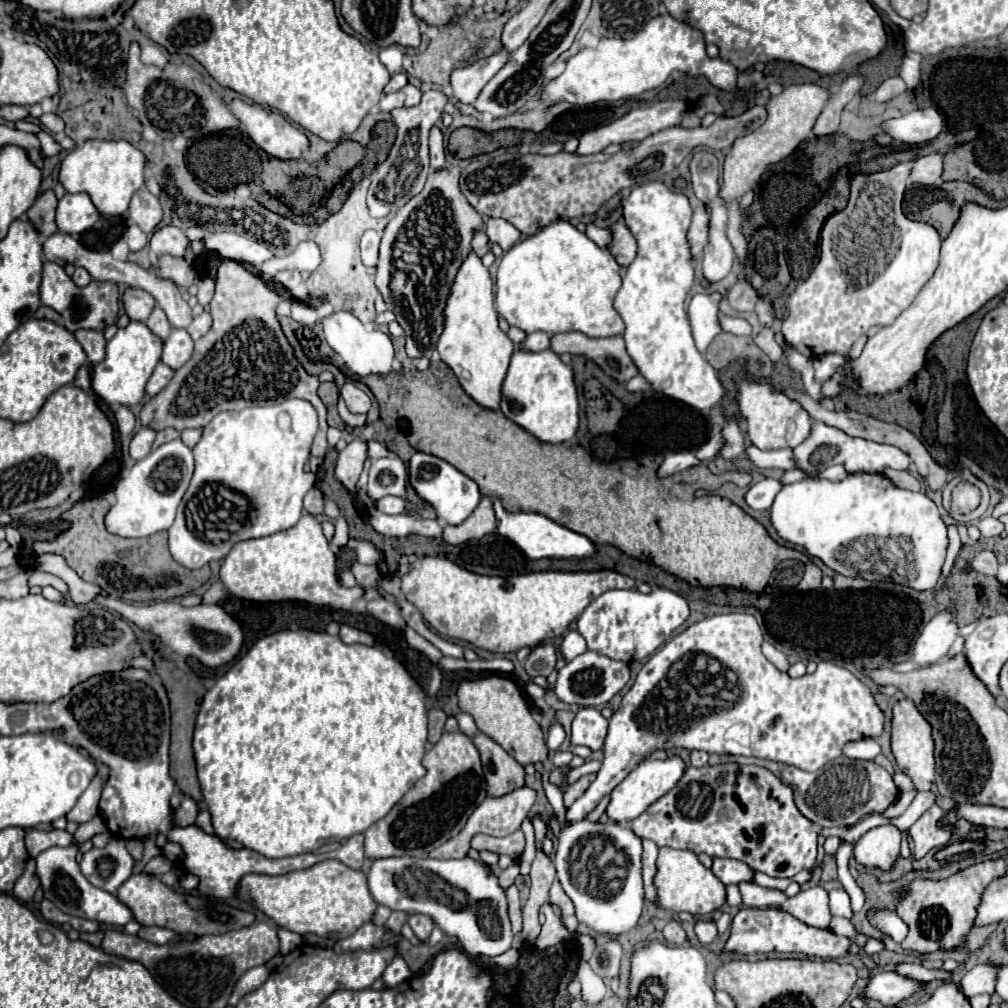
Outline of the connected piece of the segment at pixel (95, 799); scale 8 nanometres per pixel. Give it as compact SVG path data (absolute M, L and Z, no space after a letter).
M97 765L99 773L95 775L95 779L91 781L91 785L83 791L83 795L77 799L75 807L65 815L67 817L66 830L70 834L74 834L77 830L77 823L85 823L89 821L93 815L97 815L97 803L99 803L99 797L101 797L101 789L103 789L103 783L107 779L107 767L105 765Z

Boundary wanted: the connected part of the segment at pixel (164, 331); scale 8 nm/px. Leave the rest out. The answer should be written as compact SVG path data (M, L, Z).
M155 305L153 313L149 315L149 319L147 319L147 327L149 327L153 333L157 333L157 335L159 335L163 341L169 337L171 327L169 327L167 315L161 311L161 307L159 307L159 305Z

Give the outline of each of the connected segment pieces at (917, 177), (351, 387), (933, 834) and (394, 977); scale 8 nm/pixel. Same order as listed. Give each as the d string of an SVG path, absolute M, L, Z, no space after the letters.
M939 153L925 155L913 161L911 181L919 185L937 185L937 183L943 183L941 173L943 173L943 155Z
M351 381L345 383L343 391L345 391L345 401L347 401L349 411L353 411L353 413L367 413L369 411L371 399L357 383L351 383Z
M933 805L909 827L909 835L915 841L917 859L927 855L929 851L933 851L933 847L939 847L949 841L949 829L937 827L937 819L941 819L941 817L943 817L943 811L937 805Z
M397 951L395 959L391 961L391 965L389 965L389 967L385 969L385 973L383 973L383 981L385 981L387 987L395 987L395 985L399 985L401 981L409 979L411 975L413 975L413 973L409 971L409 967L407 967L407 963L403 961L401 953Z

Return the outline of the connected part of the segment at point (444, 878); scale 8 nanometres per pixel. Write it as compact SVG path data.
M389 857L371 863L369 891L379 905L395 911L429 915L445 935L457 935L461 949L471 955L499 955L511 947L513 933L507 917L505 891L475 859L417 859Z

